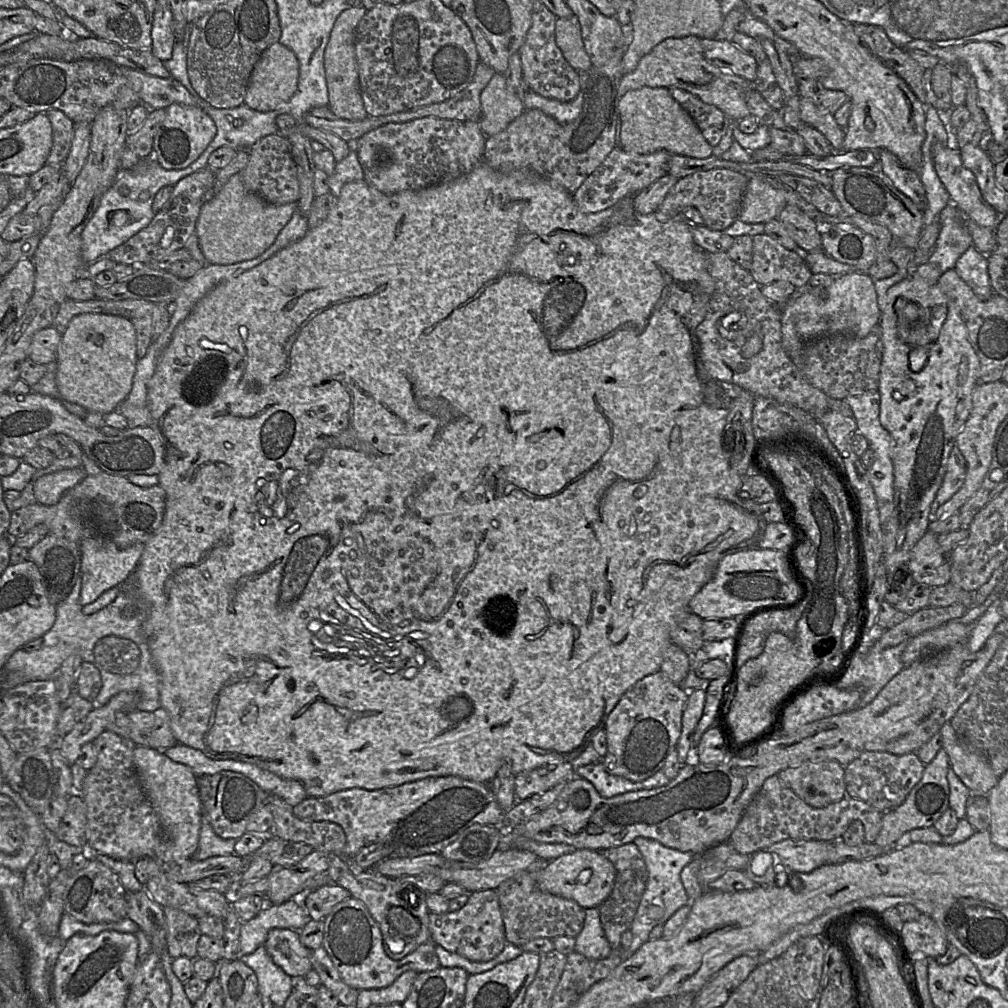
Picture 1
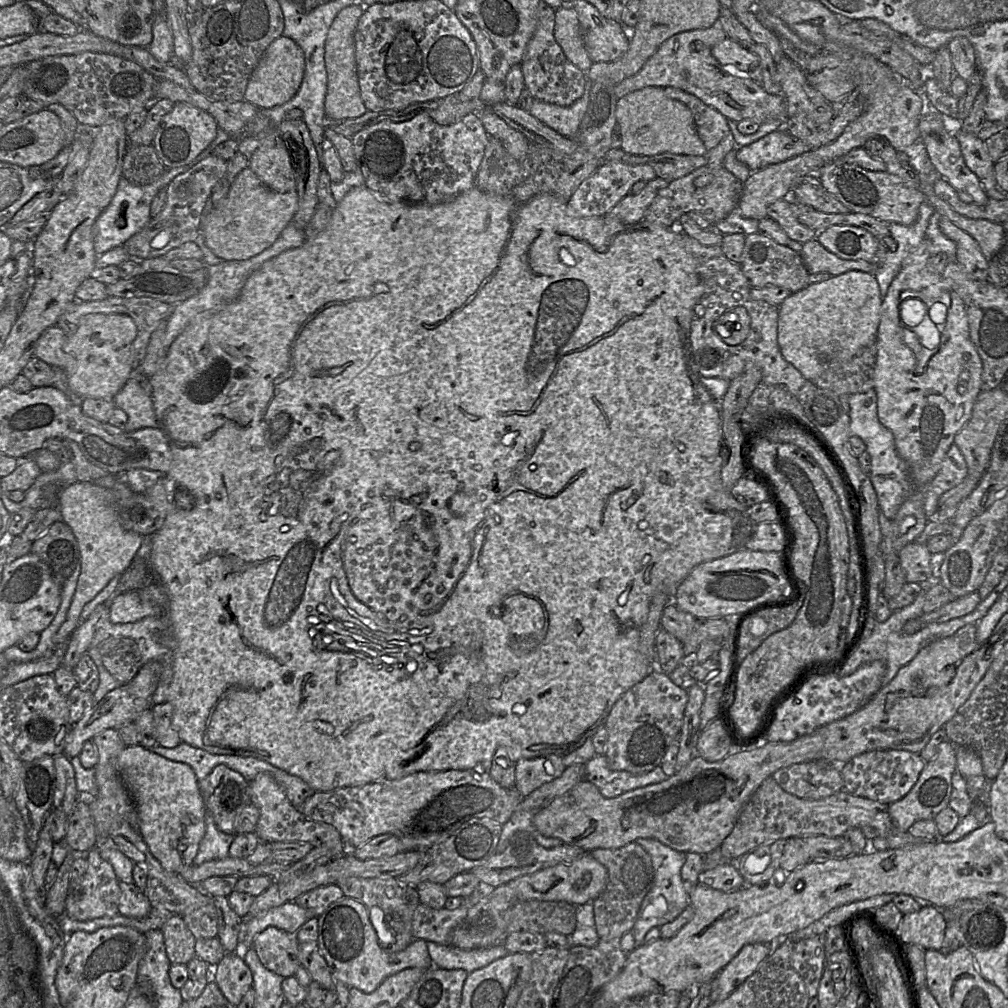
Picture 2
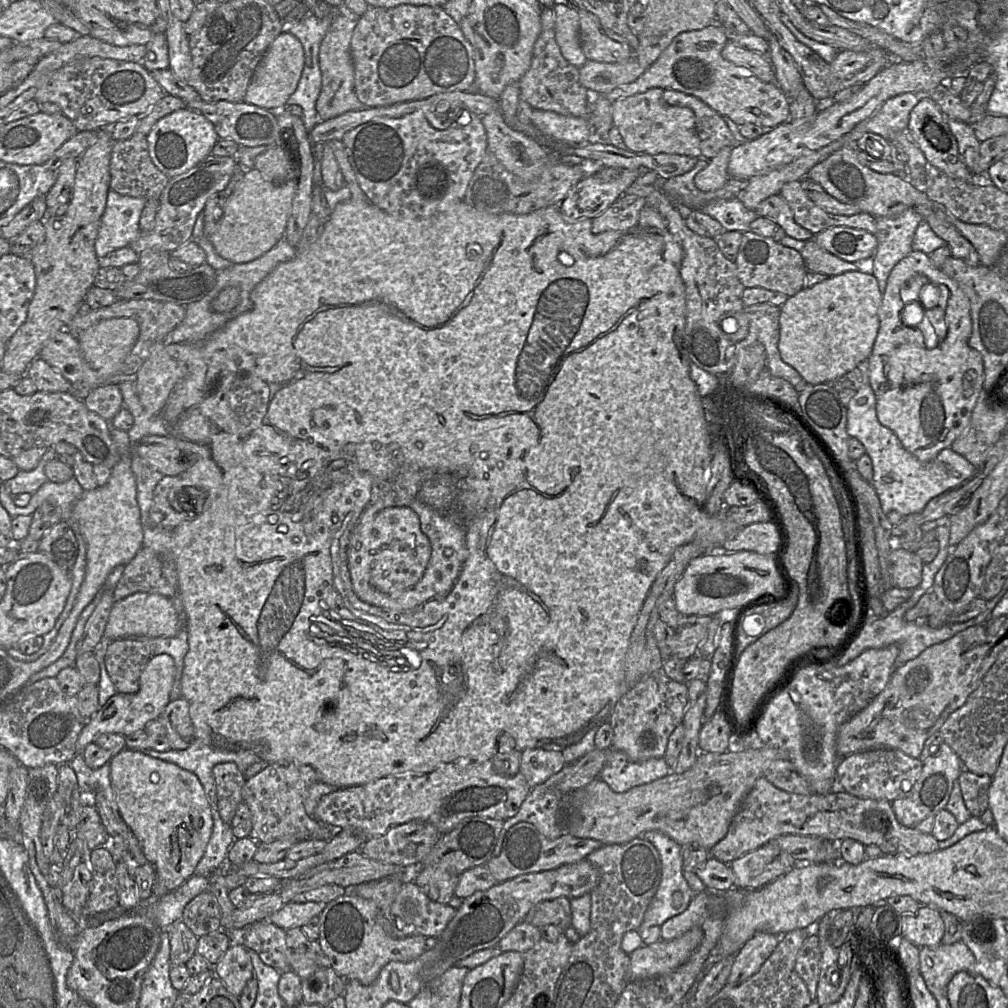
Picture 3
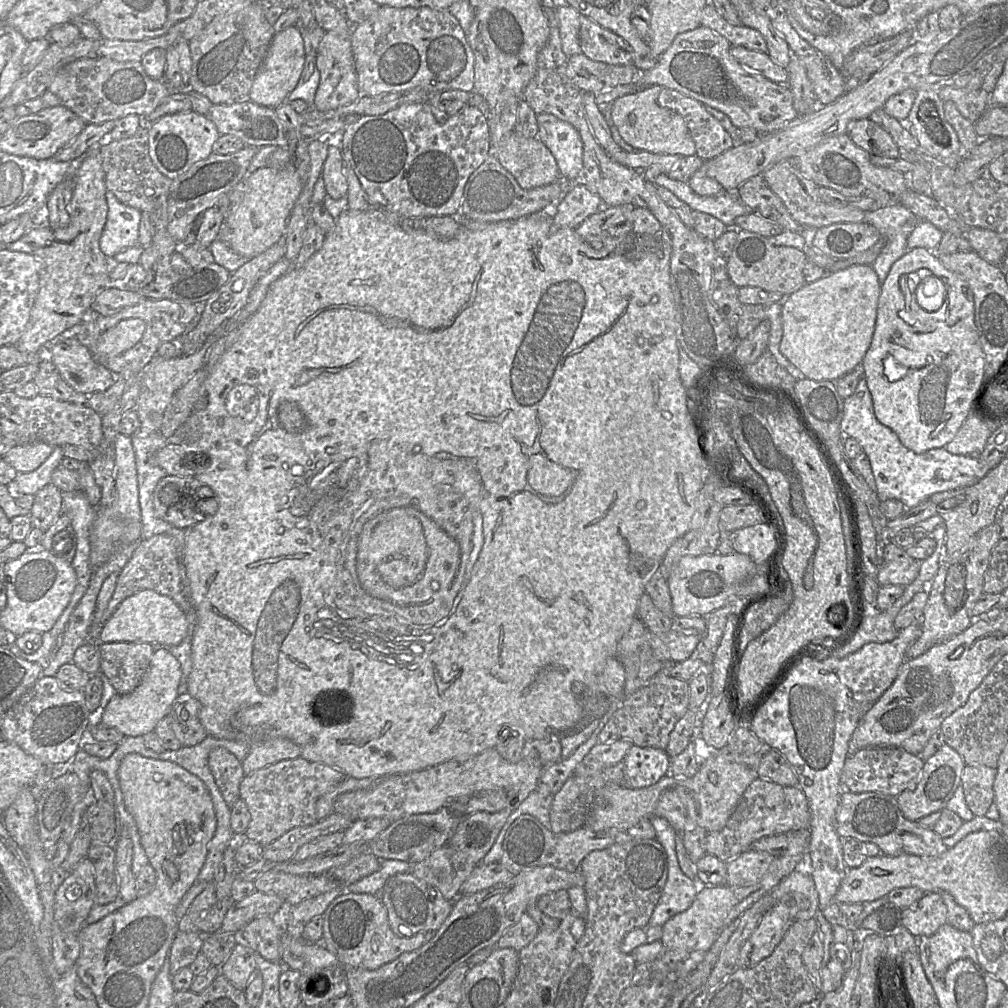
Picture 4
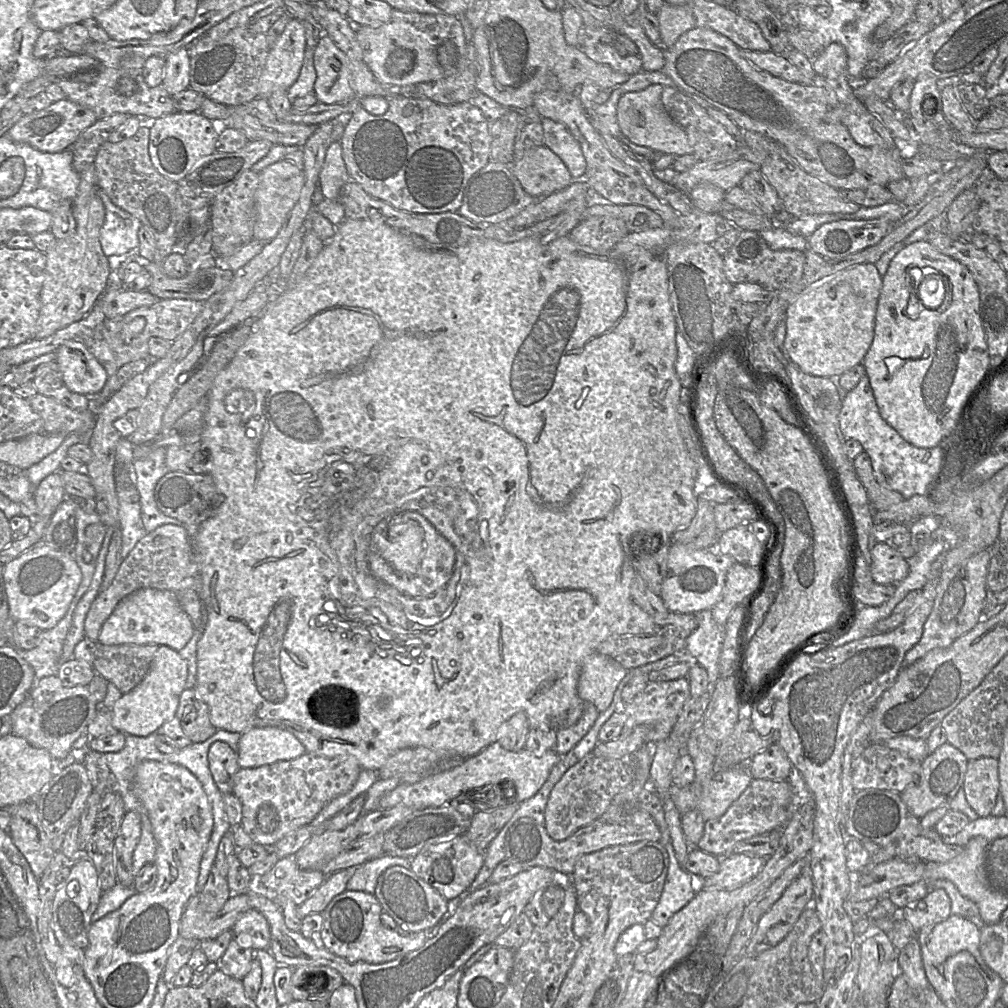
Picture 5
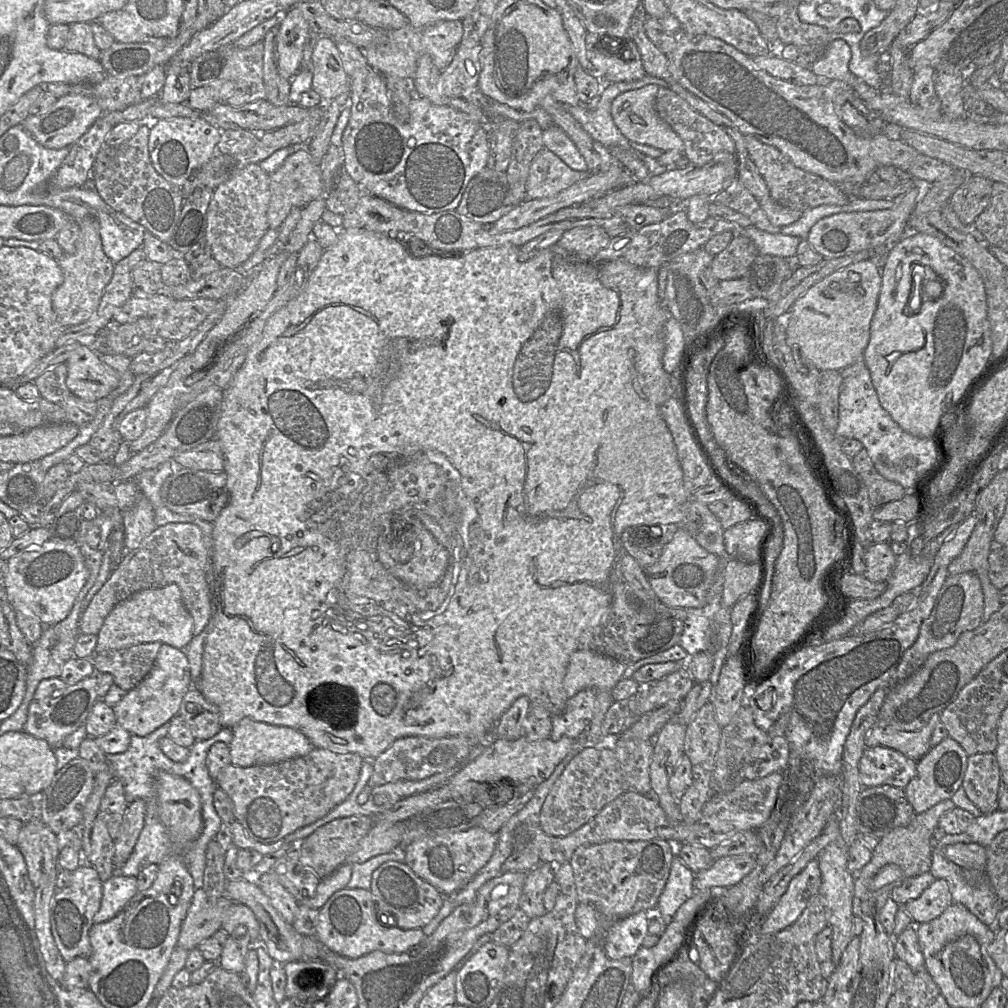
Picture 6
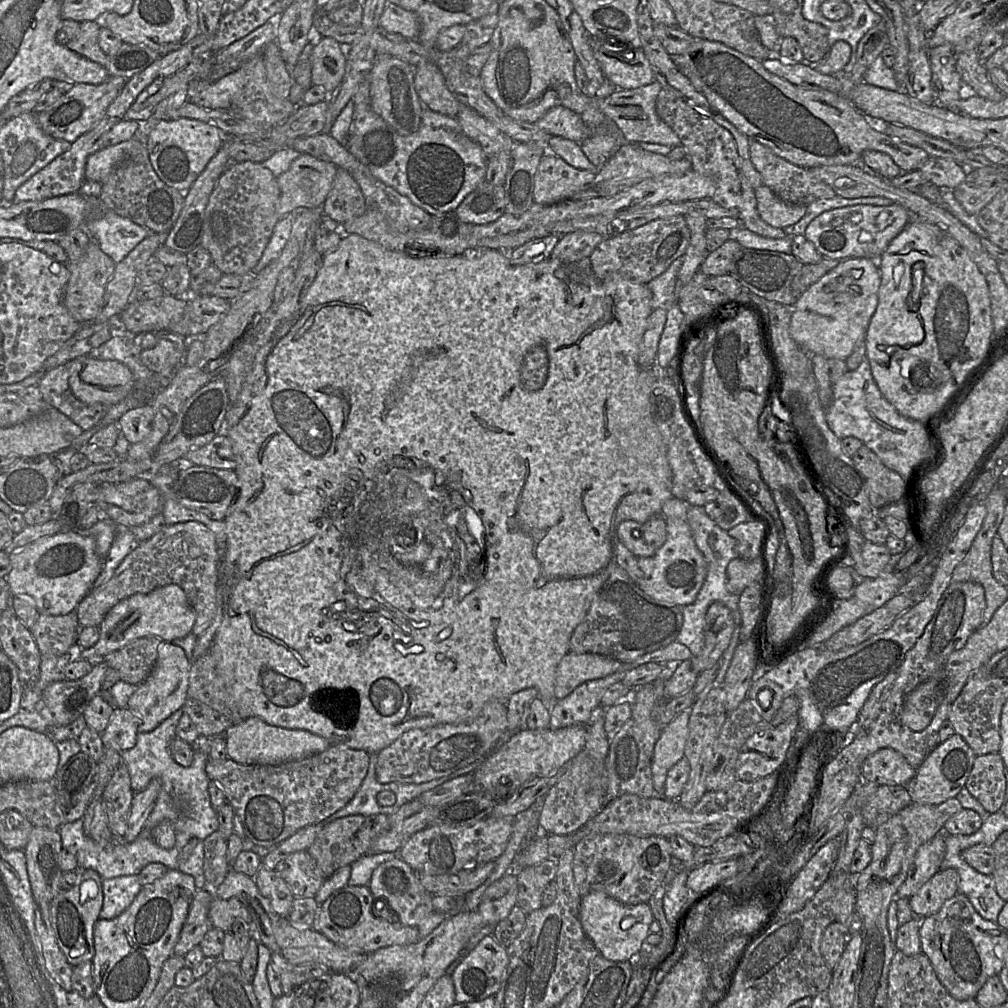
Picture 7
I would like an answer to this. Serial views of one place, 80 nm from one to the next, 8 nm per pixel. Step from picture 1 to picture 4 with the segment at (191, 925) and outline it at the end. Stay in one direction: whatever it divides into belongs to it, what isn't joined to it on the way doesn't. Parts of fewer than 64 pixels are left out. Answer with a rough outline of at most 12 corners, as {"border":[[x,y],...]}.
{"border":[[177,931],[168,951],[171,976],[199,954],[203,935]]}

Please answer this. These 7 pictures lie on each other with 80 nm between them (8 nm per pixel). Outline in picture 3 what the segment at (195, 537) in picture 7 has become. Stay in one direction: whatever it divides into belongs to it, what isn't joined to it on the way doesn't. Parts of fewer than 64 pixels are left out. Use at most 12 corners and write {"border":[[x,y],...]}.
{"border":[[141,547],[125,565],[113,601],[136,592],[178,594],[171,549]]}

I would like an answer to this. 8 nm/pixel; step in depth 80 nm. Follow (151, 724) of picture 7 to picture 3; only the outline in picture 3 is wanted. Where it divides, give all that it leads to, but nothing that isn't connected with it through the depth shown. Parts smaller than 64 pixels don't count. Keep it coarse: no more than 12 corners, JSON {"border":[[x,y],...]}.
{"border":[[153,656],[139,690],[116,693],[87,720],[77,753],[102,734],[129,736],[168,705],[175,662]]}

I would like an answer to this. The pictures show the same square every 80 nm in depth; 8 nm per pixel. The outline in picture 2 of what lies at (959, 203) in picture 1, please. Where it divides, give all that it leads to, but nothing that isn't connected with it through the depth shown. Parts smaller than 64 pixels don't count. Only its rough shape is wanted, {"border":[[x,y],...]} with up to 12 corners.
{"border":[[923,91],[918,125],[933,166],[960,200],[989,197]]}

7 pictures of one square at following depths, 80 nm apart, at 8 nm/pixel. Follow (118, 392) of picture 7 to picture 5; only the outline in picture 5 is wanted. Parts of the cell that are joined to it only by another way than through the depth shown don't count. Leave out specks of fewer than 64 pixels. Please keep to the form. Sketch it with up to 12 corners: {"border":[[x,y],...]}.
{"border":[[80,340],[66,341],[55,362],[70,391],[100,394],[107,371]]}

